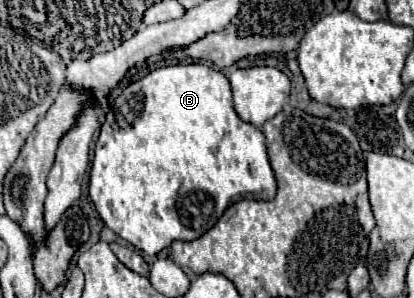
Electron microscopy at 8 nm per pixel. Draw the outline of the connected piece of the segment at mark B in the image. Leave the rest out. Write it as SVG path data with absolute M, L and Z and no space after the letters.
M196 62L196 64L170 64L170 66L154 68L146 76L124 86L124 90L112 102L112 110L106 114L106 122L111 126L118 124L118 128L102 128L100 130L100 136L96 142L96 156L92 160L92 170L90 170L90 198L92 198L100 218L104 220L104 224L110 230L114 230L120 238L130 242L134 248L142 250L144 254L154 256L160 250L168 248L174 240L196 240L196 238L200 238L204 232L208 232L218 222L218 218L224 214L224 210L240 198L254 196L260 200L272 200L276 196L276 180L274 180L274 172L270 170L270 162L268 162L266 138L264 138L260 128L244 122L236 114L236 110L232 106L230 82L214 66Z

